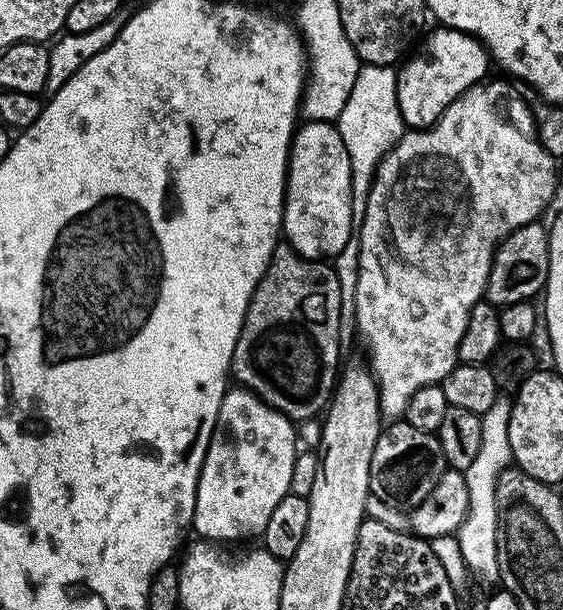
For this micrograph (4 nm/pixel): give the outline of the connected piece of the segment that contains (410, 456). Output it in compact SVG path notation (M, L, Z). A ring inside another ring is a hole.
M403 420L393 421L381 429L378 440L374 444L374 456L370 456L370 484L368 493L373 499L385 502L388 506L393 506L396 510L411 512L438 484L438 480L443 476L446 469L444 453L440 447L439 437L433 432L422 432L422 428L414 428L414 424Z

